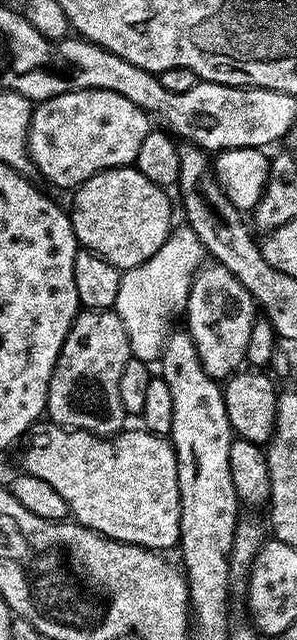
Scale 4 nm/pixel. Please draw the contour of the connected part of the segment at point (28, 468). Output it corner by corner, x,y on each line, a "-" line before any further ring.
41,425
27,439
29,442
24,450
23,473
38,476
38,480
46,480
50,488
58,488
62,500
66,500
69,515
81,526
102,536
157,552
168,552
171,546
172,549
179,547
178,464
172,443
167,437
151,434
143,428
128,428
118,434
101,436
85,430
70,430
67,426
47,425

